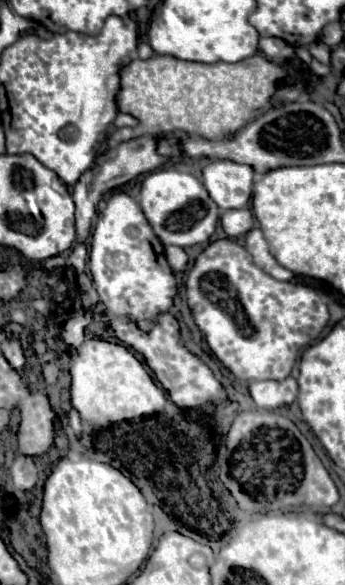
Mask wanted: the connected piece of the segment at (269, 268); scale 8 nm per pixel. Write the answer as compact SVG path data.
M254 227L254 229L250 229L250 231L246 233L246 249L250 251L254 263L256 263L262 271L266 271L268 275L272 275L274 279L278 279L278 281L290 281L290 279L294 277L292 271L288 271L286 267L282 267L282 265L272 257L272 253L270 253L270 249L268 249L268 243L266 243L266 239L264 239L264 235L262 235L262 231L260 231L258 227Z

